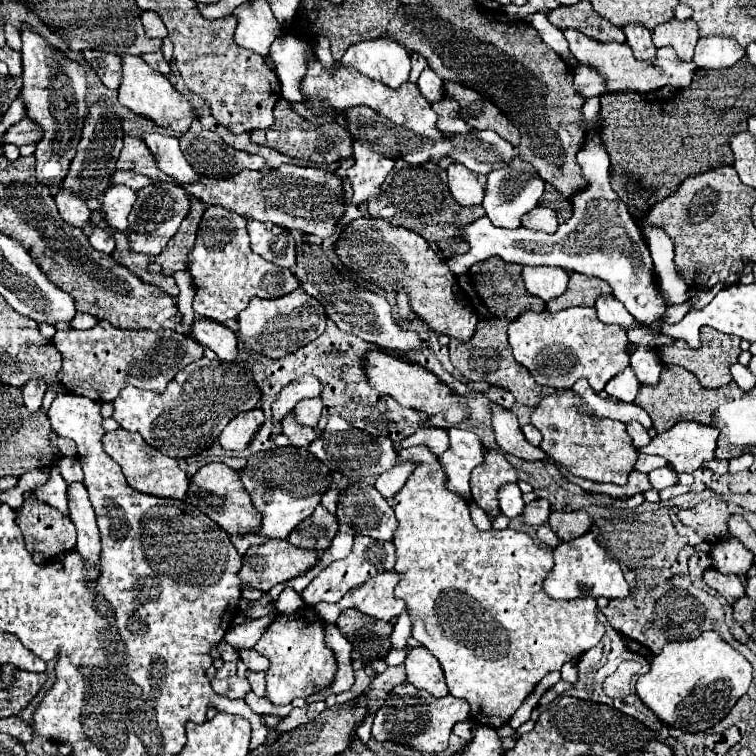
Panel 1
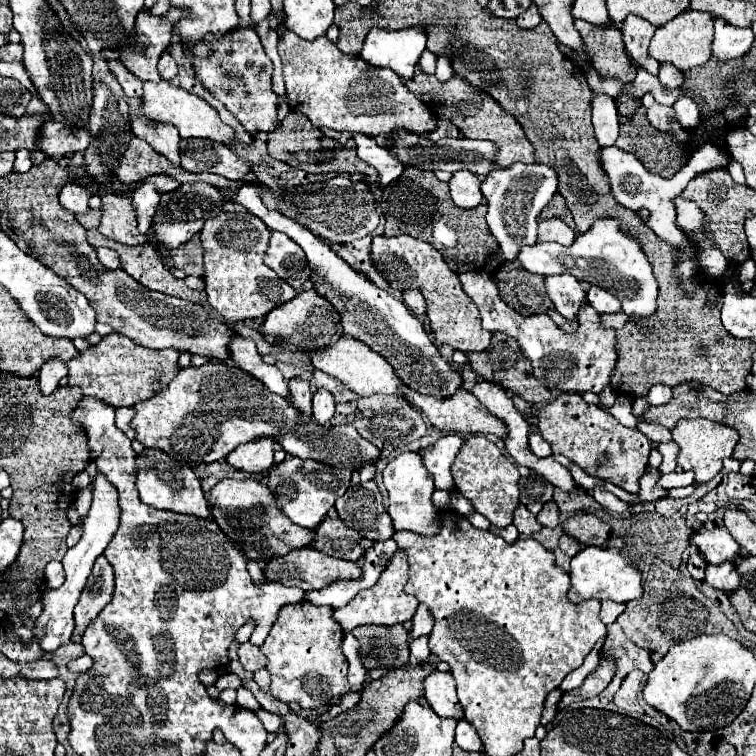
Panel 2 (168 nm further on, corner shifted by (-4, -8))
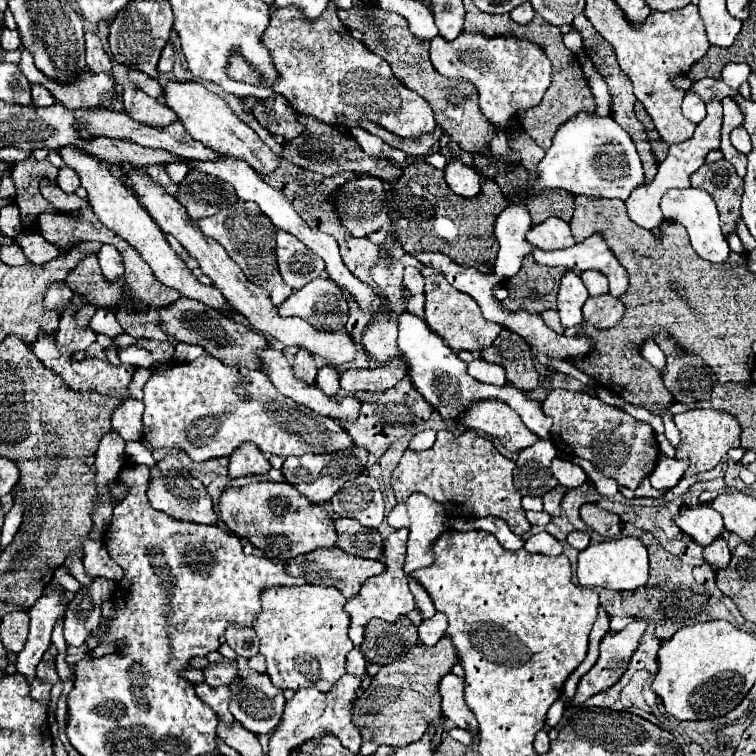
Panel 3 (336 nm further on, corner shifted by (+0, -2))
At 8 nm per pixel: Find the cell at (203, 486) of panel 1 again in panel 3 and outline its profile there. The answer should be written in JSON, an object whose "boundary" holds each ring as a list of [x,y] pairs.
{"boundary":[[[259,481],[247,487],[229,487],[219,501],[219,517],[237,537],[243,537],[261,549],[265,557],[289,561],[297,555],[307,555],[315,549],[337,547],[335,521],[315,503],[307,503],[299,491],[289,483]]]}

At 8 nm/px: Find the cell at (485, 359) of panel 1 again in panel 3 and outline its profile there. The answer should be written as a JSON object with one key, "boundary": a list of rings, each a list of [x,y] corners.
{"boundary":[[[503,329],[501,335],[493,341],[493,345],[481,351],[481,357],[489,363],[503,365],[507,371],[507,381],[513,387],[521,391],[533,391],[537,387],[539,375],[533,365],[531,349],[517,333]]]}

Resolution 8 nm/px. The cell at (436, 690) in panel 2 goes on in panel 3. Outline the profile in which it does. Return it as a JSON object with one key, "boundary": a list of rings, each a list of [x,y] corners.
{"boundary":[[[449,673],[441,679],[439,691],[443,697],[443,715],[451,719],[457,727],[477,735],[477,719],[473,711],[467,707],[467,703],[463,701],[463,679]]]}

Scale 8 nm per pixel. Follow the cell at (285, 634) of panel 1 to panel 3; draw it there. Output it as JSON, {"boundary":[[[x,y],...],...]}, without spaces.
{"boundary":[[[299,585],[267,587],[261,593],[261,613],[253,629],[261,637],[261,653],[267,657],[267,673],[279,689],[317,687],[329,691],[345,675],[345,657],[353,649],[347,637],[347,599],[335,587]]]}

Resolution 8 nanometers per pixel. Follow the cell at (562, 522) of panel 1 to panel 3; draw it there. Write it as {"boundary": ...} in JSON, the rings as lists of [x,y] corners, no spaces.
{"boundary":[[[585,503],[581,507],[581,519],[605,539],[613,539],[621,535],[621,519],[619,515],[601,509],[597,503]]]}

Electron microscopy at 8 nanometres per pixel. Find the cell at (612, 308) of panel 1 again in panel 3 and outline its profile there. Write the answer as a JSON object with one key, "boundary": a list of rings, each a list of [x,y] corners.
{"boundary":[[[585,271],[581,273],[581,279],[589,291],[591,297],[597,297],[597,295],[605,295],[609,291],[609,285],[607,285],[607,277],[601,273],[601,271]]]}

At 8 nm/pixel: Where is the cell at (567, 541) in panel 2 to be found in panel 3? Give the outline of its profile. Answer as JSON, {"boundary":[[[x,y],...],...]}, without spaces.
{"boundary":[[[573,531],[573,533],[569,533],[567,535],[567,543],[571,545],[571,547],[575,547],[575,549],[579,549],[579,551],[583,551],[587,545],[589,545],[589,533],[585,533],[585,531]]]}

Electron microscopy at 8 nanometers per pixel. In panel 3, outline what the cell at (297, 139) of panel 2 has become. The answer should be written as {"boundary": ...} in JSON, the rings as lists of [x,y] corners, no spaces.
{"boundary":[[[301,115],[299,123],[305,125],[305,133],[293,141],[287,141],[287,145],[283,147],[283,159],[291,161],[303,169],[321,173],[325,177],[331,177],[331,175],[343,173],[343,171],[351,171],[357,175],[373,175],[373,177],[379,177],[389,183],[399,179],[399,175],[403,173],[401,167],[393,167],[379,157],[369,157],[365,151],[361,151],[359,143],[355,143],[353,137],[339,133],[335,127],[327,127],[327,123],[319,123],[319,119],[311,119],[307,115]]]}

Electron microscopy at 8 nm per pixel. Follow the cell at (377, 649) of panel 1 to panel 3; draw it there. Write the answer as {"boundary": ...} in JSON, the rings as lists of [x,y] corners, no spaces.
{"boundary":[[[403,615],[397,623],[373,619],[365,629],[365,643],[361,647],[367,663],[387,665],[401,659],[419,641],[417,627]]]}

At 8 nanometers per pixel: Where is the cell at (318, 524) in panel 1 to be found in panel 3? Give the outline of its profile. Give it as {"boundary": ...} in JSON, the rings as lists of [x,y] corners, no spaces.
{"boundary":[[[337,519],[335,527],[339,549],[363,559],[379,559],[383,555],[383,539],[379,531],[363,527],[357,519]]]}

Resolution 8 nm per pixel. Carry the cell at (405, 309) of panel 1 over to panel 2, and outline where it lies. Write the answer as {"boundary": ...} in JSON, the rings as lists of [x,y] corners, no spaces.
{"boundary":[[[415,289],[405,291],[405,293],[403,293],[403,301],[405,301],[405,305],[409,307],[409,311],[411,311],[415,317],[421,317],[421,315],[425,313],[425,299],[423,299],[423,295],[421,295],[419,291],[415,291]]]}

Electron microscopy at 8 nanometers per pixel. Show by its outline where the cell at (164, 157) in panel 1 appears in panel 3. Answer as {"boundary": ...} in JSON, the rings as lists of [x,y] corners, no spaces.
{"boundary":[[[135,85],[125,87],[123,103],[125,113],[139,123],[147,123],[153,127],[167,127],[169,123],[177,121],[177,115],[171,109],[167,109],[167,105],[145,95],[145,91],[139,91]]]}

